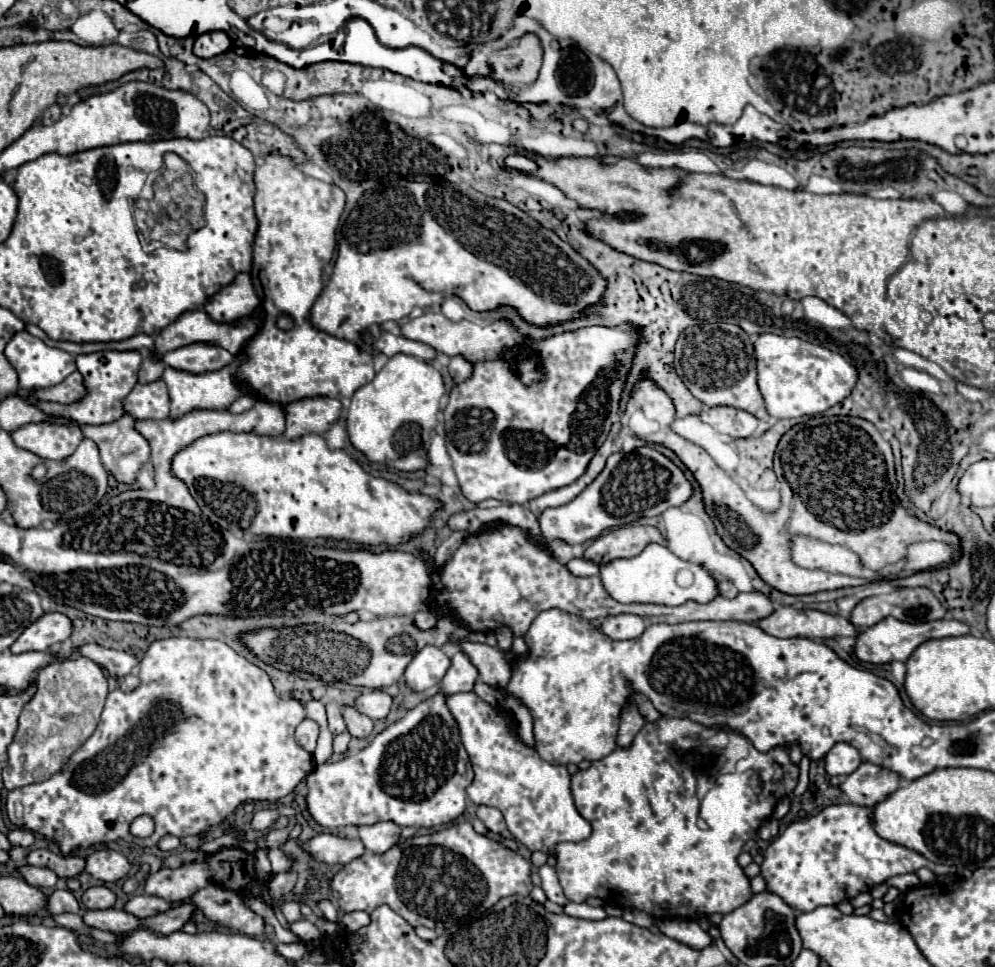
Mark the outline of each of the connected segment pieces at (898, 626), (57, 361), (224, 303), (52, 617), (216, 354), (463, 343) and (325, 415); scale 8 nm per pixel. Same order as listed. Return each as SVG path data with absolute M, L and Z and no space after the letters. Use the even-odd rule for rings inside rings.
M886 617L878 621L874 627L868 627L858 633L858 643L854 647L858 659L868 661L868 663L892 663L892 661L906 661L912 651L928 641L928 639L940 639L940 637L954 637L954 635L966 635L970 633L970 627L962 621L956 619L938 619L938 621L928 621L928 623L906 623L896 617Z
M26 331L16 333L10 339L10 343L6 345L6 357L10 359L12 367L18 373L18 387L20 387L22 393L30 393L32 389L54 387L54 385L62 383L76 369L76 363L74 363L74 355L72 353L66 353L62 349L54 349L54 347L48 347L38 337L32 337Z
M240 273L230 285L214 293L210 301L206 301L204 311L216 323L234 323L238 319L250 317L254 309L260 305L258 295L250 283L248 273Z
M44 613L10 647L12 653L24 651L46 651L54 643L62 643L72 633L72 621L64 613Z
M192 343L162 355L164 363L174 369L184 369L190 373L206 373L226 367L234 355L214 343Z
M426 311L424 315L402 323L400 331L402 331L404 337L414 339L414 341L422 341L422 343L434 347L438 353L446 353L450 357L462 353L472 363L490 361L490 359L502 359L502 355L510 347L520 343L520 339L522 339L520 333L514 329L514 325L508 319L498 319L498 321L492 321L488 325L478 325L478 323L470 323L466 319L450 321L440 311Z
M308 397L286 405L286 433L288 439L298 439L306 433L324 433L340 417L340 401L330 397Z

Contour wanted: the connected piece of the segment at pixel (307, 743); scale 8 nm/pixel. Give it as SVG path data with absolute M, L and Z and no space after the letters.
M304 719L304 721L296 727L294 737L296 737L296 741L298 741L298 745L300 745L300 747L304 747L306 751L310 751L310 753L312 753L312 751L316 749L318 725L316 725L314 721L310 721L310 719Z

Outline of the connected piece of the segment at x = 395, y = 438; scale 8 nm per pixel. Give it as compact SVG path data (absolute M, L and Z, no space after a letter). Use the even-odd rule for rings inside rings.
M396 353L388 359L376 377L362 385L348 407L348 435L352 445L370 461L396 467L400 471L416 471L426 467L426 453L436 435L440 397L446 393L442 375L426 361L412 355Z

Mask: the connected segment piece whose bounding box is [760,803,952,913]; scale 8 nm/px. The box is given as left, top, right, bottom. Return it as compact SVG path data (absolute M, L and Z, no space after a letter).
M830 805L810 819L794 821L786 831L774 837L764 851L760 873L772 893L778 893L788 905L800 913L814 911L820 905L838 905L848 897L884 883L888 877L916 873L928 867L934 875L952 873L946 865L926 861L920 853L890 843L874 831L872 807Z

